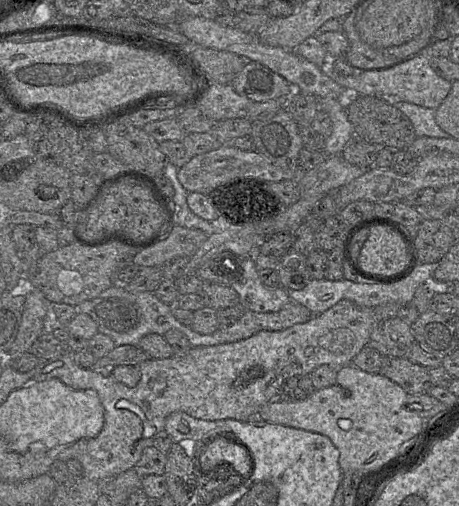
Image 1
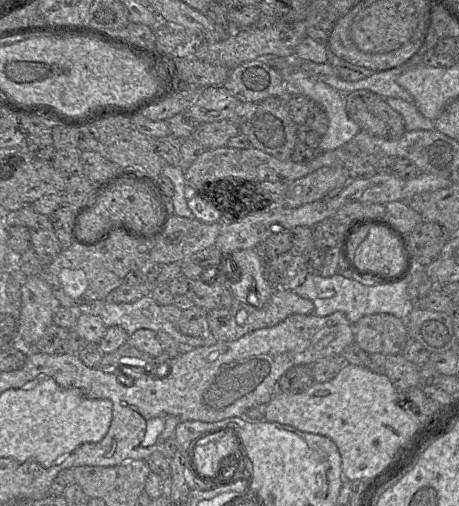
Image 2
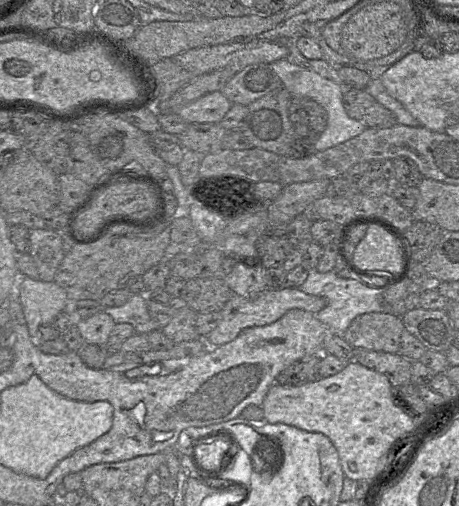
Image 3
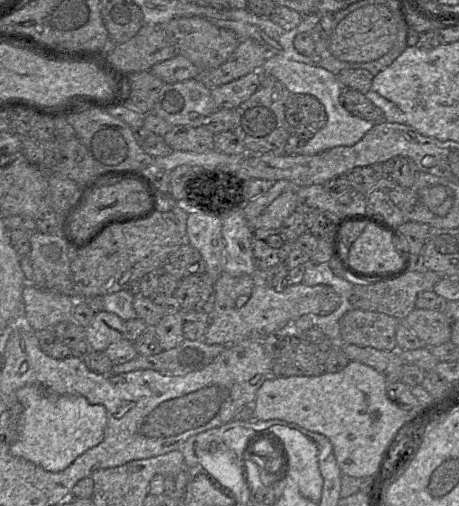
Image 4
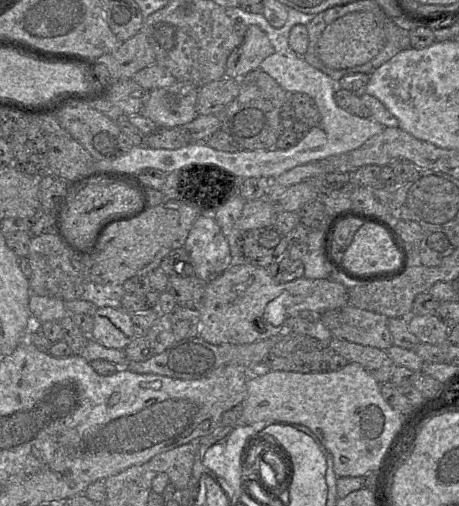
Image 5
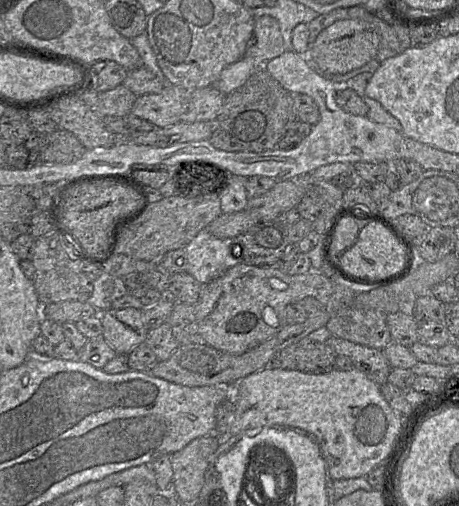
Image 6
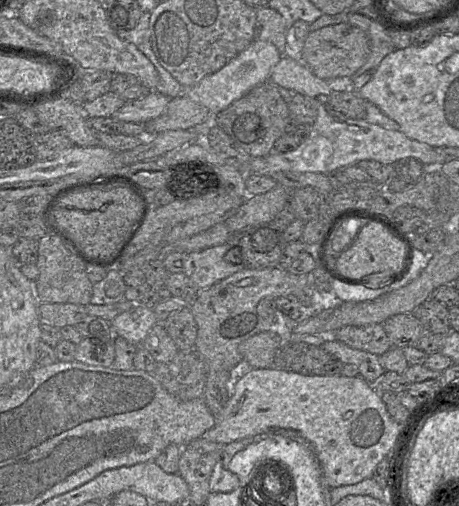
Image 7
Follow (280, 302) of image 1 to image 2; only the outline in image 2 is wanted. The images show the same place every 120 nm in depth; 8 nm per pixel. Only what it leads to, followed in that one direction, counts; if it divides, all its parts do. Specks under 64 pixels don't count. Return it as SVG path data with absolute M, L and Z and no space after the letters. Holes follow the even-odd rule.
M255 249L236 251L230 254L230 278L227 286L233 296L256 309L263 308L270 300L273 289L264 278L264 262ZM235 269L237 278L231 278Z

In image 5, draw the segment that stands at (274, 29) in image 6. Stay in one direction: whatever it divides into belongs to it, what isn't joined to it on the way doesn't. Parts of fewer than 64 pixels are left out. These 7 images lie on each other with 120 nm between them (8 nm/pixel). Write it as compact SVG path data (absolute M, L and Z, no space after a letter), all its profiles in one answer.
M248 26L242 43L235 48L226 61L225 77L240 79L259 69L260 64L275 52L267 34L258 26Z

